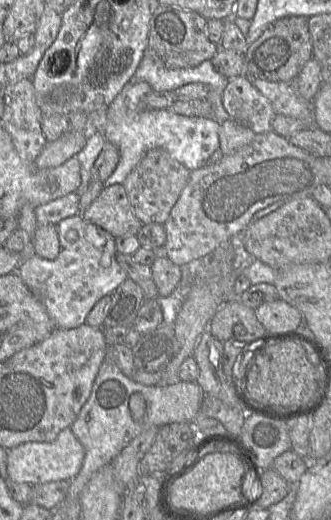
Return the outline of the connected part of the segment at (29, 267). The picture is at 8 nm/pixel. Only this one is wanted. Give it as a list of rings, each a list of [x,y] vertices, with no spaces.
[[[81,213],[67,217],[55,224],[60,250],[52,260],[32,253],[24,258],[16,272],[43,303],[55,328],[72,329],[86,323],[93,306],[128,278],[116,260],[115,237],[99,226],[86,221]]]

